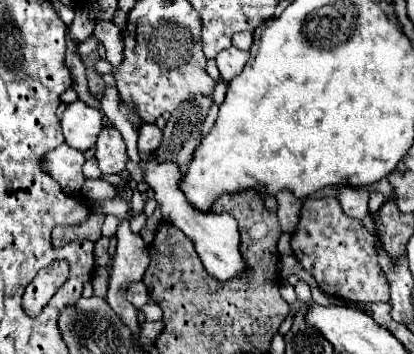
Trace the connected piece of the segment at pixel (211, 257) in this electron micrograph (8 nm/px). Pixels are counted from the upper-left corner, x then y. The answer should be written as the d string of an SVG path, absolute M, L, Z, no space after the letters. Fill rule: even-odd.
M146 156L140 166L144 168L146 176L144 180L150 184L150 188L154 190L154 198L158 200L160 204L160 210L164 214L164 220L174 224L176 228L180 228L190 240L194 240L194 246L196 246L196 252L206 268L206 272L216 278L216 280L222 280L222 282L228 282L228 280L234 280L242 274L248 272L248 264L240 252L240 234L238 234L238 226L236 226L236 220L230 216L230 214L214 214L214 212L208 212L208 214L202 214L198 210L194 210L186 196L182 194L182 190L178 188L178 182L182 178L182 172L178 170L178 166L174 166L172 162L156 162L152 156Z

